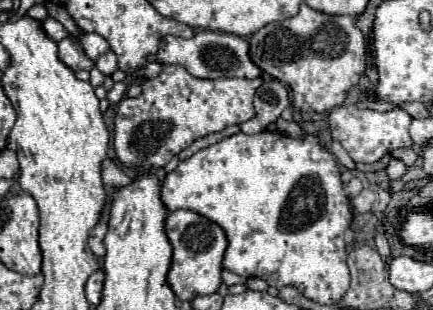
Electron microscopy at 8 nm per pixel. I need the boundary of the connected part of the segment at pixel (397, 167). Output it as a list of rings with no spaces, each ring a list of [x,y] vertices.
[[[390,159],[390,165],[386,169],[386,173],[388,173],[390,179],[400,179],[406,171],[408,171],[408,167],[402,161],[398,161],[398,159]]]

